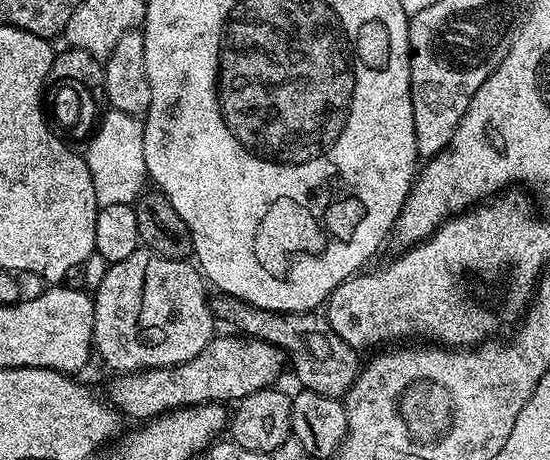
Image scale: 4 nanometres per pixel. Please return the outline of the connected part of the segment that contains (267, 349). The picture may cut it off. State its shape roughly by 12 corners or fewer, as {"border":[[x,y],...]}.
{"border":[[216,336],[184,364],[115,373],[110,405],[149,420],[271,389],[288,362]]}

